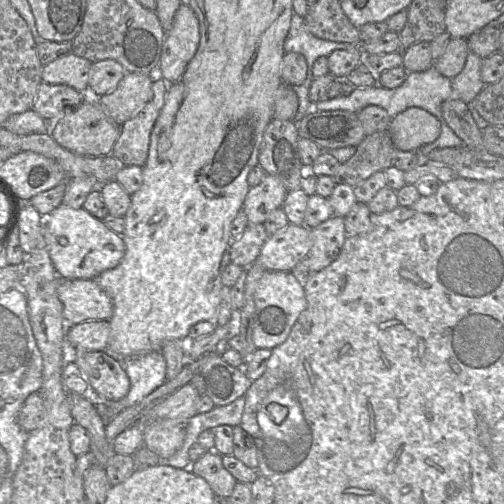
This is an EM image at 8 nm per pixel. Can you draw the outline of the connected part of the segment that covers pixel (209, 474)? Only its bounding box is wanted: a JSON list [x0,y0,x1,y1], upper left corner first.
[190,451,237,498]

